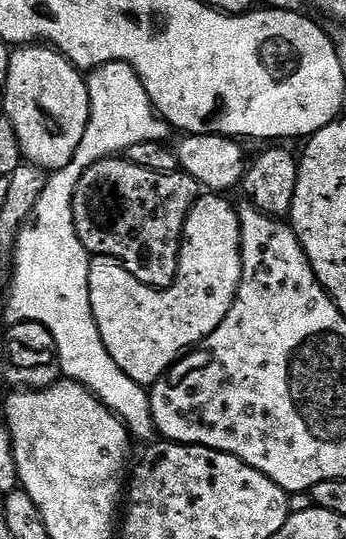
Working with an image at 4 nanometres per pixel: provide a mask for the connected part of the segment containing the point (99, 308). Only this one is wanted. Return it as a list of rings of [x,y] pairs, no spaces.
[[[207,192],[195,201],[195,206],[191,210],[191,215],[187,218],[187,223],[183,229],[183,251],[179,253],[179,275],[175,277],[175,281],[169,286],[162,288],[146,286],[137,275],[132,274],[116,258],[92,257],[91,267],[89,268],[89,300],[93,308],[93,316],[97,320],[97,328],[101,332],[101,340],[105,340],[105,348],[109,348],[109,354],[113,356],[113,360],[117,360],[117,366],[121,368],[121,372],[125,372],[125,376],[129,376],[134,382],[140,382],[142,386],[150,387],[152,384],[160,381],[167,371],[171,369],[172,365],[180,361],[182,354],[179,353],[182,350],[189,349],[190,346],[198,347],[204,338],[208,338],[218,328],[221,320],[225,320],[229,308],[235,303],[237,288],[241,280],[241,272],[243,271],[243,245],[241,244],[238,209],[234,205],[231,207],[223,198],[226,197],[220,196],[215,192]]]

